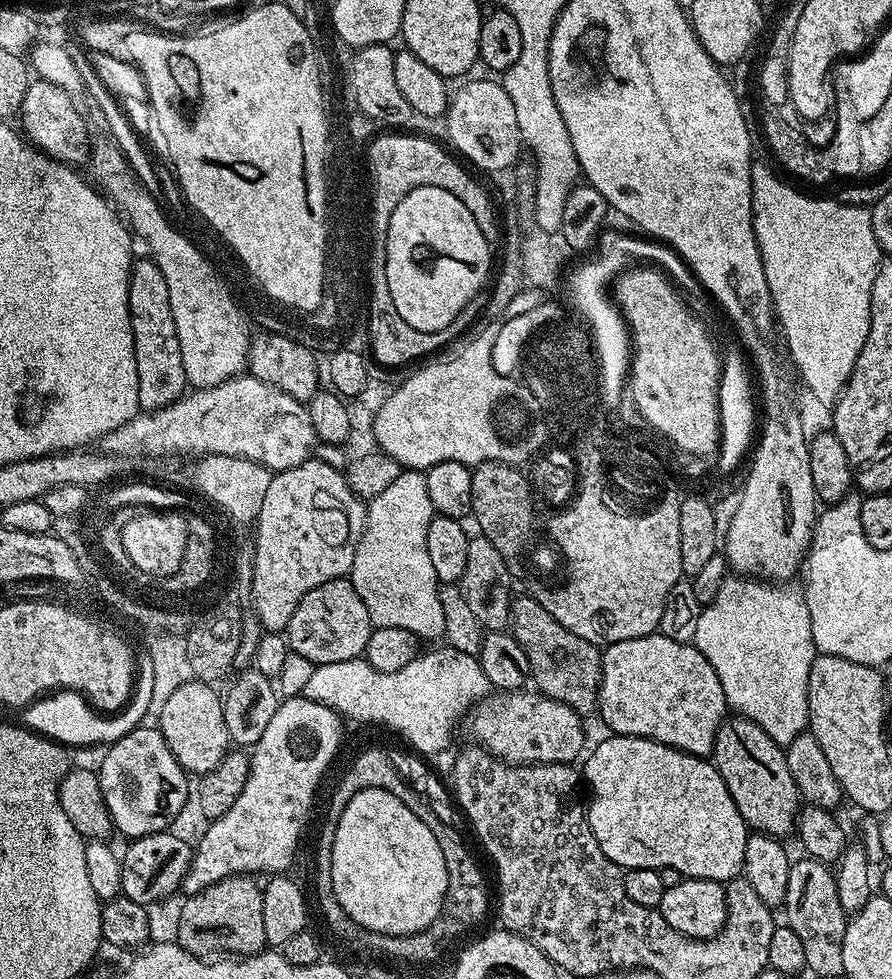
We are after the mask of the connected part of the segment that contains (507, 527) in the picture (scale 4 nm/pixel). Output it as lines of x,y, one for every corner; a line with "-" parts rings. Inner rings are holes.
480,463
473,467
471,476
471,508
473,521
476,520
477,531
492,546
497,547
498,554
504,560
515,562
520,554
529,547
529,540
536,527
533,514
536,509
534,494
527,475
521,473
515,465
504,463

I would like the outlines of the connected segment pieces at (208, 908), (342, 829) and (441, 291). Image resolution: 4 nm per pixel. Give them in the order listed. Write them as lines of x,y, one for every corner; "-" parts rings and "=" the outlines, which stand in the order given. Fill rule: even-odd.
251,875
231,876
225,880
206,886
201,892
193,892
180,908
180,917
176,920
175,939
193,956
207,957
209,954
235,954
236,956
252,956
256,952
265,951
266,930
262,926
261,885
255,884
=
367,788
354,794
332,834
332,885
338,906
369,932
409,936
429,928
445,911
444,895
448,889
446,858
442,858
435,827
422,822
400,796
390,794
385,788
=
438,186
410,190
410,194
398,202
394,214
390,214
385,235
385,276
394,310
398,310
400,317
419,332
451,329
460,311
473,303
472,299
479,294
484,283
489,283
493,271
492,248
493,245
482,234
478,222
474,222
474,214
470,214
470,210
466,210
466,206
462,206
454,194
438,190

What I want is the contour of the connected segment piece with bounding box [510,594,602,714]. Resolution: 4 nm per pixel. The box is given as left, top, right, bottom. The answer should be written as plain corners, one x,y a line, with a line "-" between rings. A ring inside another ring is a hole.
531,594
517,595
513,599
510,631
518,646
526,650
528,675
535,691
554,698
581,714
597,711
596,695
600,689
602,655
597,645
566,630
566,626
562,626
562,622
558,622
558,618
554,618
554,614
550,614
550,610
546,610
546,606
539,604

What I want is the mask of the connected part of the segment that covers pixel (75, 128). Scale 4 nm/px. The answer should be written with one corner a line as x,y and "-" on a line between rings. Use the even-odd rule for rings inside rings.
36,78
29,83
26,98
22,98
22,106
18,113
18,121
20,120
21,124
19,127
23,135
39,151
66,165
71,165
72,160
78,159
79,156
87,157
90,149
88,128
84,125
79,110
72,105
72,100
74,100
73,93
59,88
54,82

